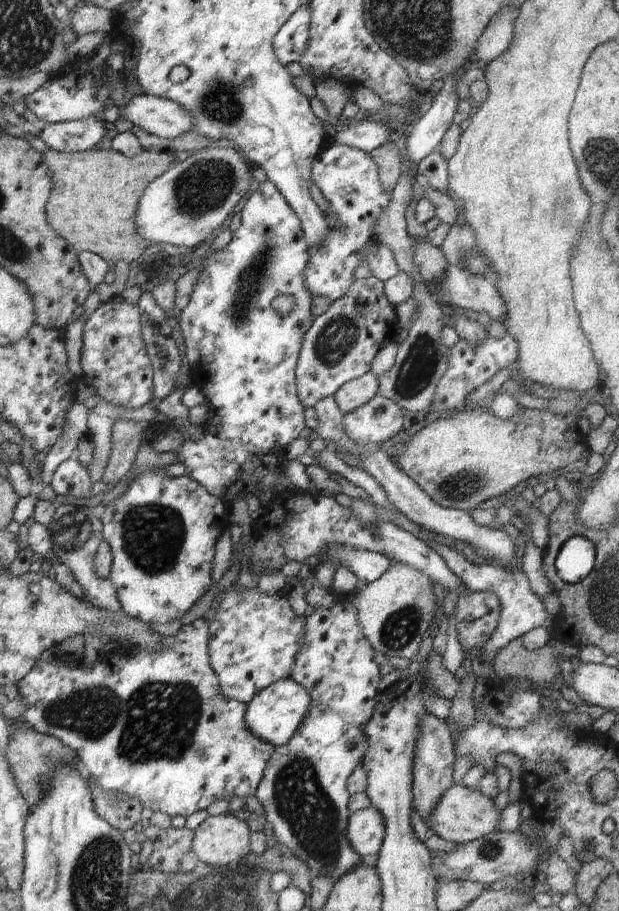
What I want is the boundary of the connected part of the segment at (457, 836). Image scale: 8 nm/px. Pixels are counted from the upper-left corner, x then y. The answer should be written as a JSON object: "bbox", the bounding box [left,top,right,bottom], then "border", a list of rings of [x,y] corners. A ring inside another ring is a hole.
{"bbox":[429,785,501,845],"border":[[[452,785],[444,795],[441,796],[437,808],[429,817],[429,834],[436,834],[444,840],[465,845],[469,842],[486,837],[487,834],[495,833],[499,830],[501,820],[501,810],[496,806],[493,798],[468,788],[464,785]]]}

